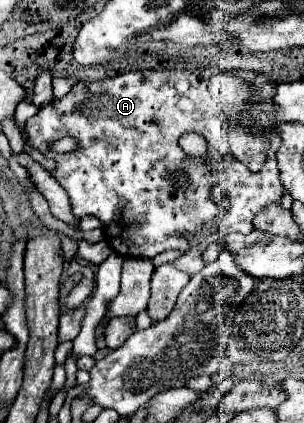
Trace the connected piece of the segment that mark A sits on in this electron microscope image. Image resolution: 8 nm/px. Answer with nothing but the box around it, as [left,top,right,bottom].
[25,67,281,259]

